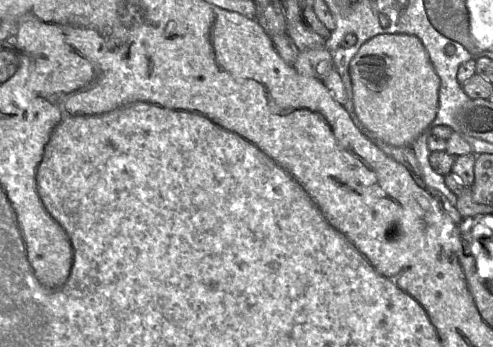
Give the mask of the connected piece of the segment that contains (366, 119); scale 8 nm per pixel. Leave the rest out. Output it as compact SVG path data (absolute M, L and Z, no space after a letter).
M397 33L381 34L367 40L351 59L349 75L355 115L375 138L391 146L411 147L422 133L429 131L438 111L440 79L418 37Z

